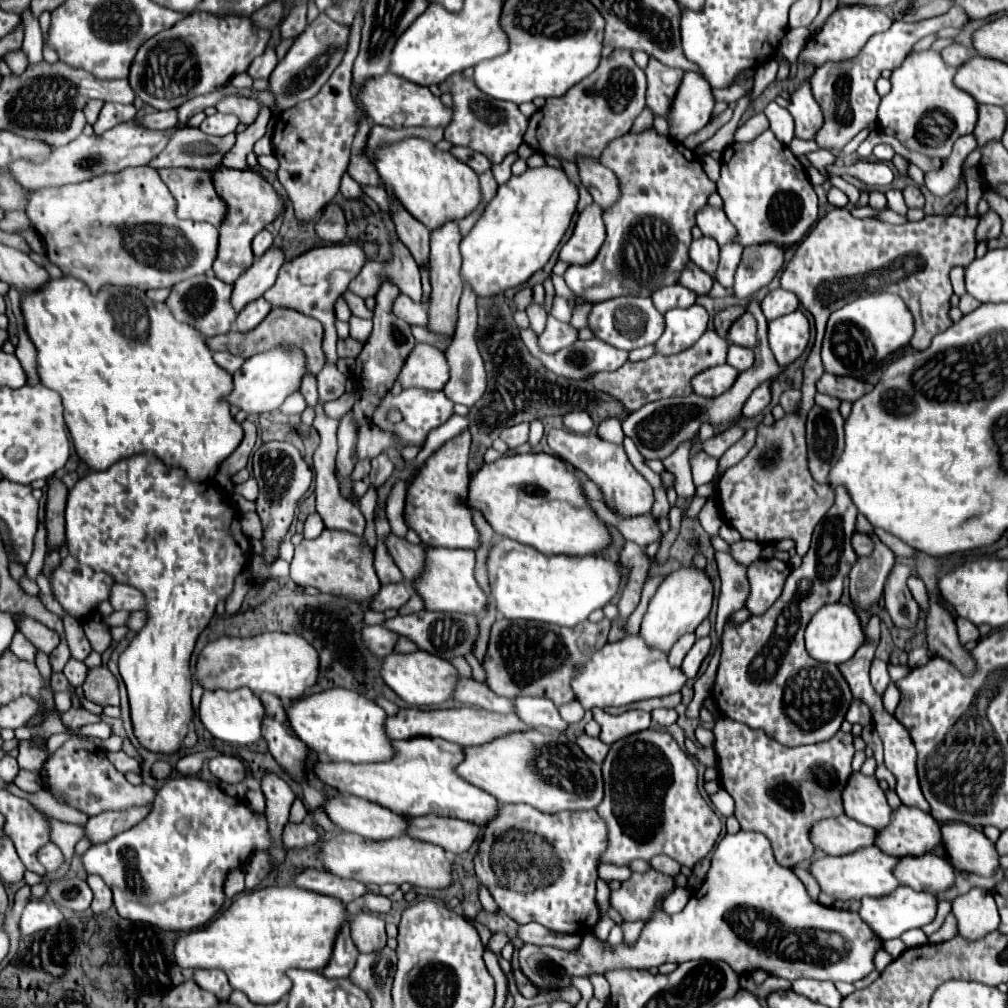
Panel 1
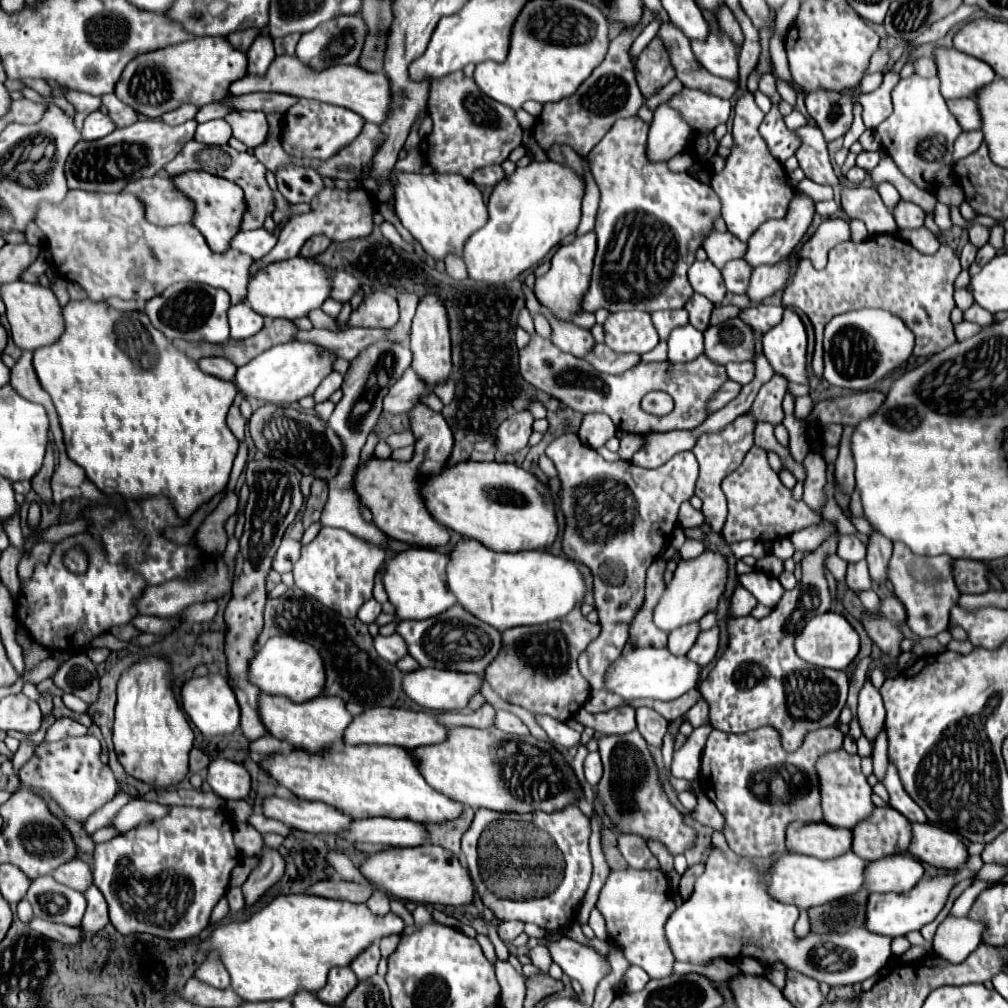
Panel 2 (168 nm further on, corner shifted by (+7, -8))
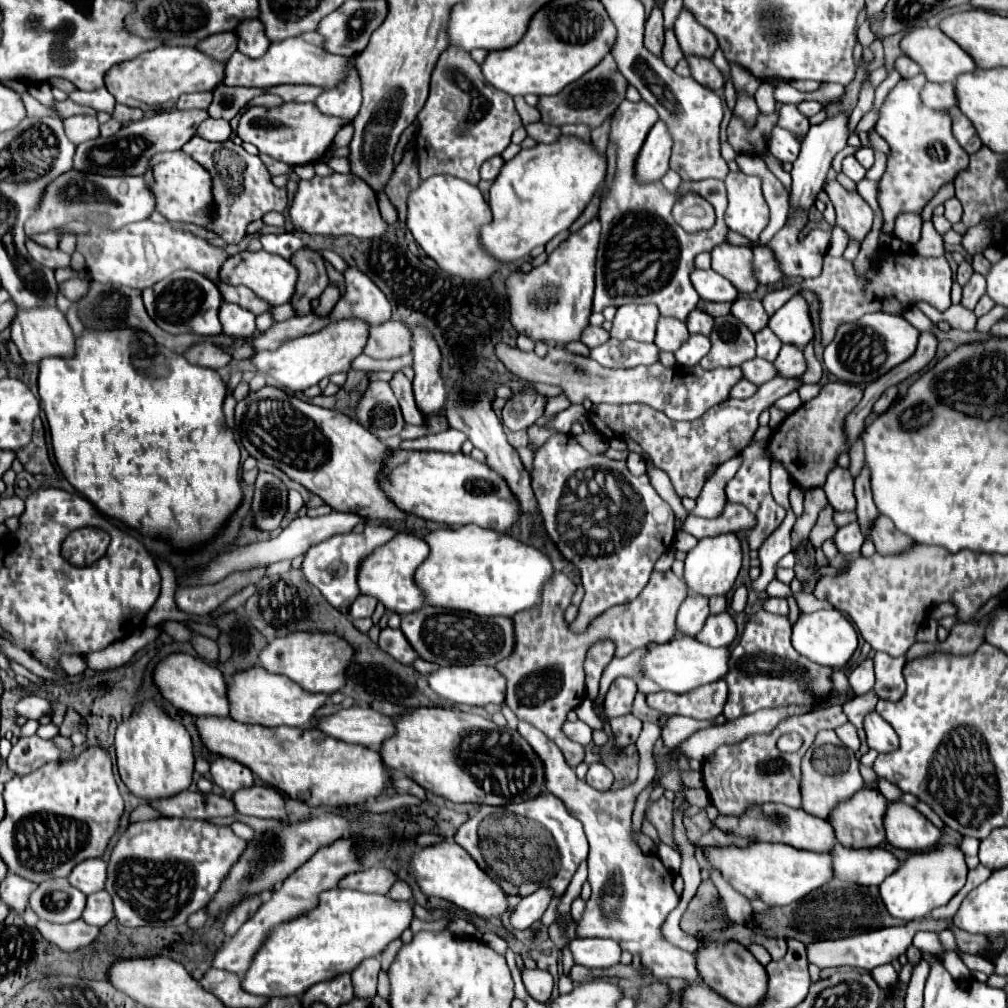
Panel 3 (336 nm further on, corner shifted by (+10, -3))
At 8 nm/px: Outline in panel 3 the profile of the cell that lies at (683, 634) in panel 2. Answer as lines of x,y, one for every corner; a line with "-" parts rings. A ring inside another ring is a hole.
688,595
684,599
684,603
680,605
676,625
678,625
678,629
682,633
686,633
690,637
696,637
696,633
702,631
708,615
710,615
708,597
692,597
692,595

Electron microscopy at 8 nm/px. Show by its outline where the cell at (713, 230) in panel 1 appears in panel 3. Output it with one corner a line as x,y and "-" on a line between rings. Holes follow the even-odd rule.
718,245
712,249
712,269
726,277
740,293
754,293
760,285
756,285
756,277
752,277
752,249
750,247
738,247
738,245

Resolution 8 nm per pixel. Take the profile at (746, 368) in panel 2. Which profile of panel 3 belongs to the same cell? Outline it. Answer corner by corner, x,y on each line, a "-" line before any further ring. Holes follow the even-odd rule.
754,357
754,359
746,361
742,365
742,371
744,371
744,377
748,381
752,381
754,385
762,385
762,383
766,383
766,381
770,381
770,379
774,379
778,375
774,363
764,361
760,357

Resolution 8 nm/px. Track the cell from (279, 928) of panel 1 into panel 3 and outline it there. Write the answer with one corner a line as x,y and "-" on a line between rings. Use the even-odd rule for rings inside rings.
352,889
324,891
320,895
320,905
314,911
276,927
268,935
264,947
256,953
250,969
246,971
242,979
242,987
252,995
264,995
264,997
304,995
312,985
338,977
340,973
352,973
352,969
360,965
360,961
368,957
378,957
388,947
388,943
398,939
410,927
412,919
414,919
414,901
394,901
386,895
378,895
378,893
372,895

